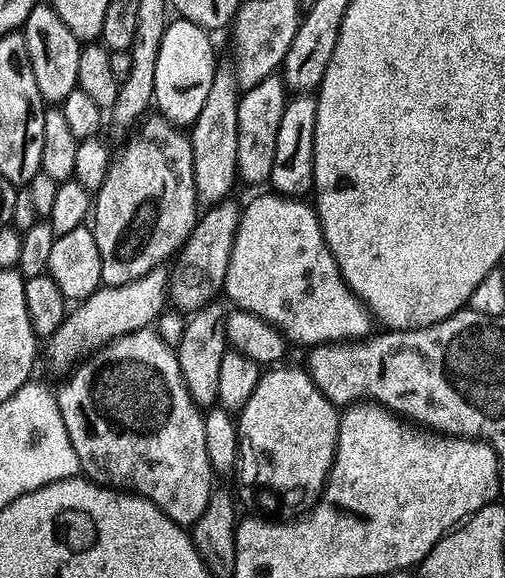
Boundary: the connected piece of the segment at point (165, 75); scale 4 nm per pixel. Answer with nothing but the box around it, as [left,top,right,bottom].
[154,18,216,126]

